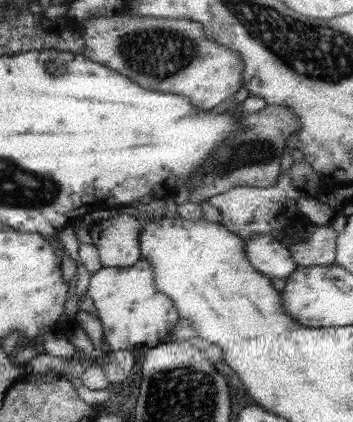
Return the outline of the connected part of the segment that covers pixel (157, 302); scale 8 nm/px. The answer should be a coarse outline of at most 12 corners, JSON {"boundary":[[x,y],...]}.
{"boundary":[[143,257],[86,292],[110,351],[147,351],[180,318]]}

